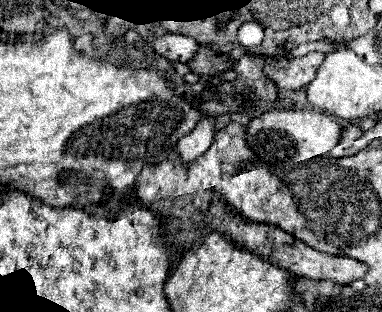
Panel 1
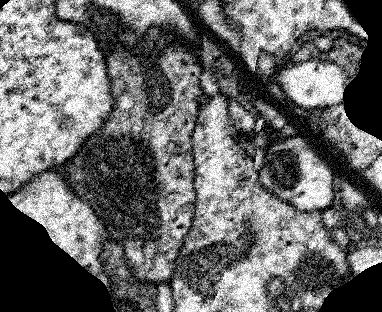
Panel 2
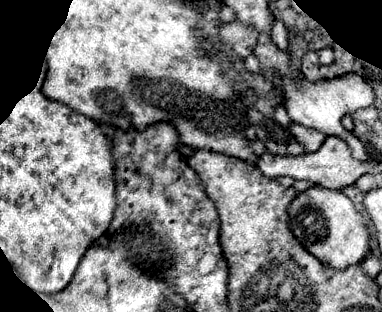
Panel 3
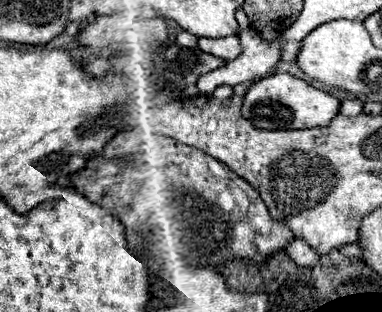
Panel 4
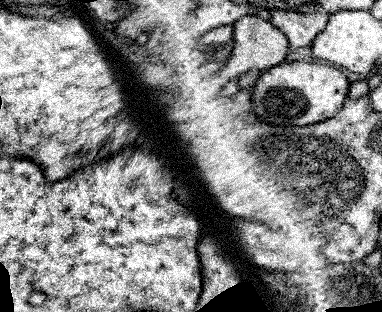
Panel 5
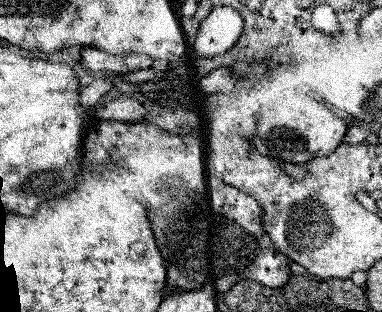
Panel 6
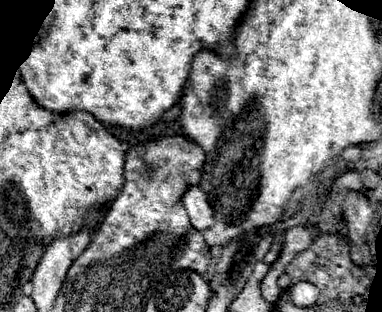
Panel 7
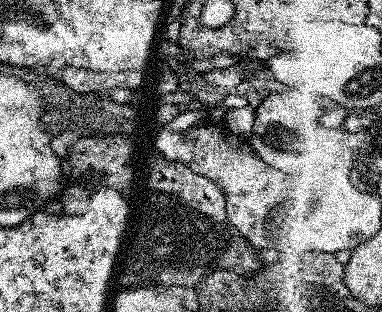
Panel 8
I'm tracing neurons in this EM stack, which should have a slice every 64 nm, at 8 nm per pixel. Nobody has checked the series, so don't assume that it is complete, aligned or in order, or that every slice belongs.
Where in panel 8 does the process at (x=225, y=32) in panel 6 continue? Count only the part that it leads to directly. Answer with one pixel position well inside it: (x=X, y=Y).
(x=217, y=12)

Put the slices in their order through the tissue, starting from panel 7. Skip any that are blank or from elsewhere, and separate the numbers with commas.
7, 1, 5, 3, 4, 2, 6, 8

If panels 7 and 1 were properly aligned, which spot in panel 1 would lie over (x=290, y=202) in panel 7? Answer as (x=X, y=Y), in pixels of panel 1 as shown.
(x=150, y=68)

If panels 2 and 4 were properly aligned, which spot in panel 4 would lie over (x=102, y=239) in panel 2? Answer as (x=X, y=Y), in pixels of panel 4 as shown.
(x=207, y=283)

